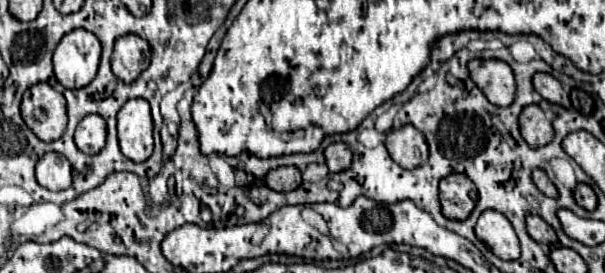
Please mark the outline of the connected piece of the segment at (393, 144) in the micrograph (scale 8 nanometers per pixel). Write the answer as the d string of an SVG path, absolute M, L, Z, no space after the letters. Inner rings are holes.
M404 125L386 135L386 149L390 157L404 169L414 169L426 163L428 145L424 135L414 125Z

